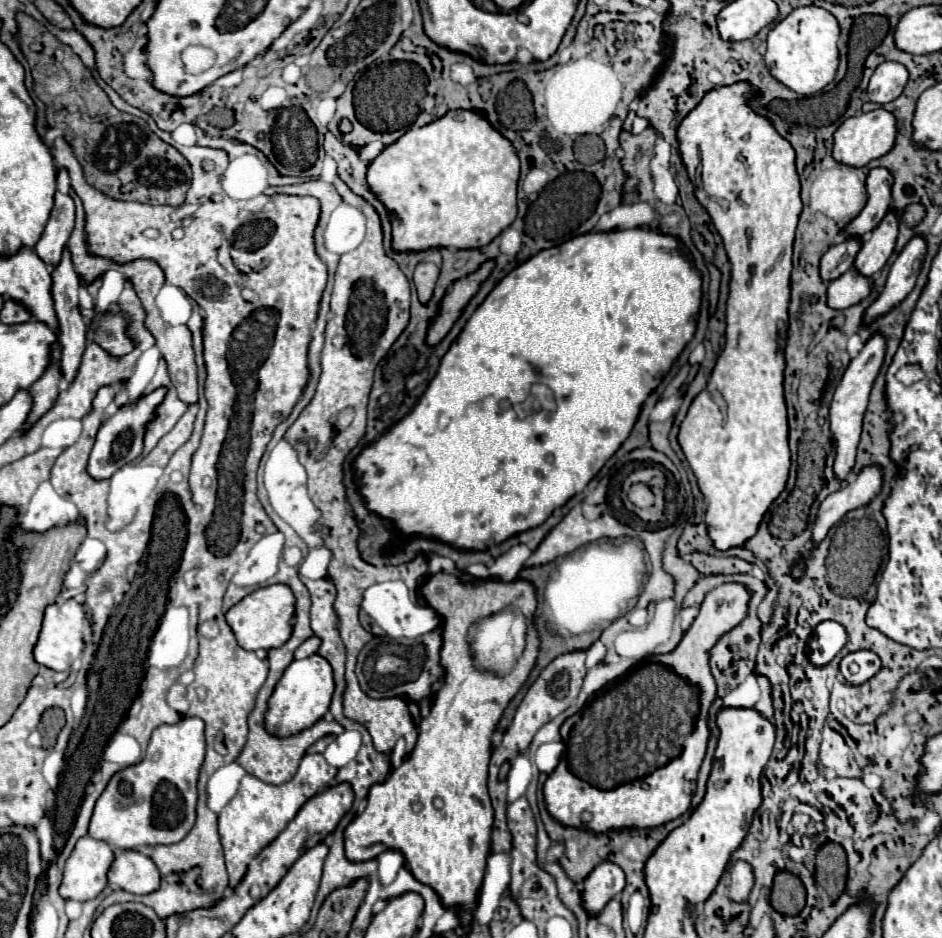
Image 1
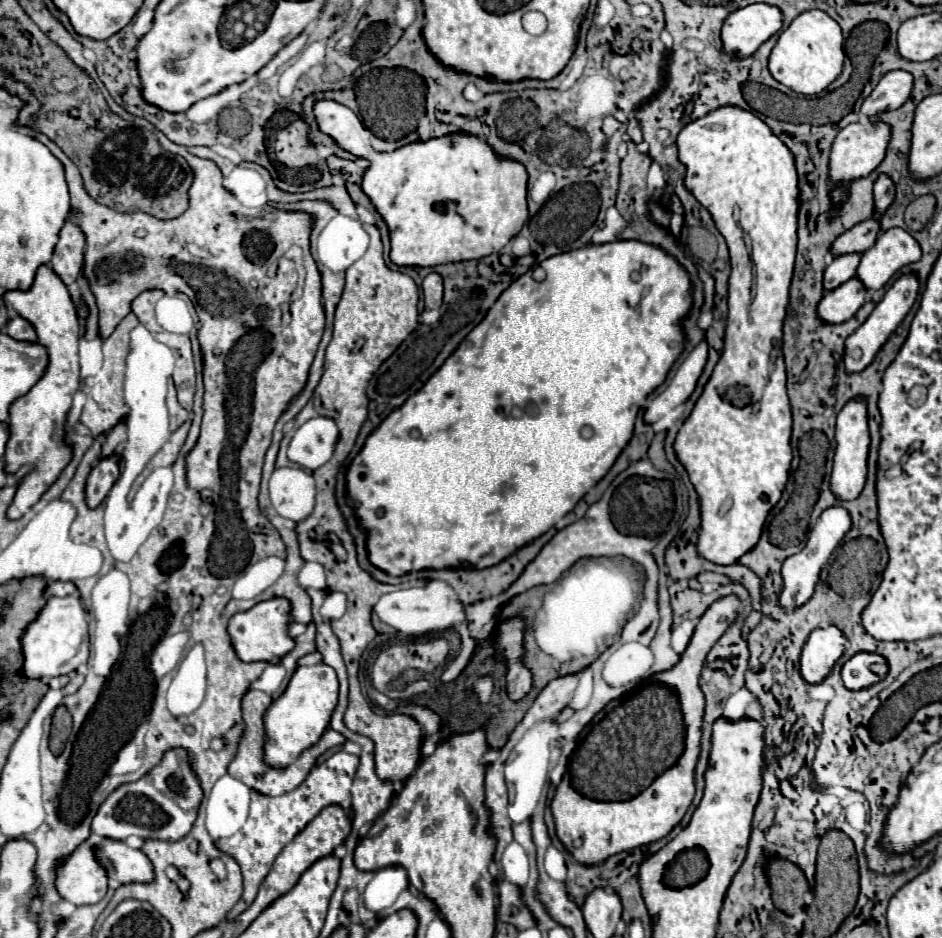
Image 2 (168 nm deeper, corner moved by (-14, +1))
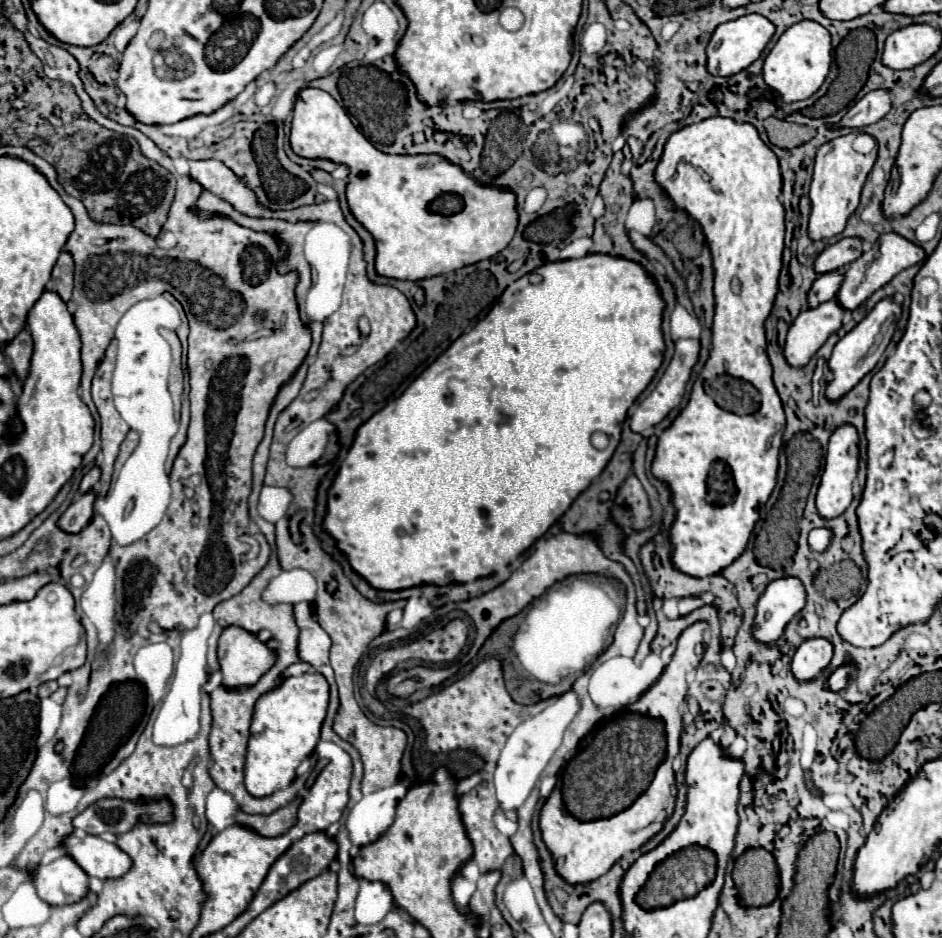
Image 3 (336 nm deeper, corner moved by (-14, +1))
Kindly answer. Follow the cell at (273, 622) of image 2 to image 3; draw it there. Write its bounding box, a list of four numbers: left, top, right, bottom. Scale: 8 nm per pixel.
[218,627,274,689]

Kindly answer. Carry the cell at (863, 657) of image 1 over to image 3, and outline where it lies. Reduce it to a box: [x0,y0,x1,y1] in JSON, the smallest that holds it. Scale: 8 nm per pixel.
[828,667,852,691]

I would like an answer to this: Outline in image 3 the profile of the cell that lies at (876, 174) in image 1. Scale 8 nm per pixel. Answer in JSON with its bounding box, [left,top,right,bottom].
[814,237,862,275]

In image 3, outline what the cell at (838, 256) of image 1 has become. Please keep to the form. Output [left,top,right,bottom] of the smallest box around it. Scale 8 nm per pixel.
[806,271,842,309]

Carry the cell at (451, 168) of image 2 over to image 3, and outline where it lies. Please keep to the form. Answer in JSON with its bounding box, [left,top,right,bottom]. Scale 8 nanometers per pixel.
[290,89,518,281]

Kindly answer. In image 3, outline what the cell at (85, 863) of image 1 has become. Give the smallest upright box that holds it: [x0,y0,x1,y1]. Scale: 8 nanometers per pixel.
[32,855,88,905]

